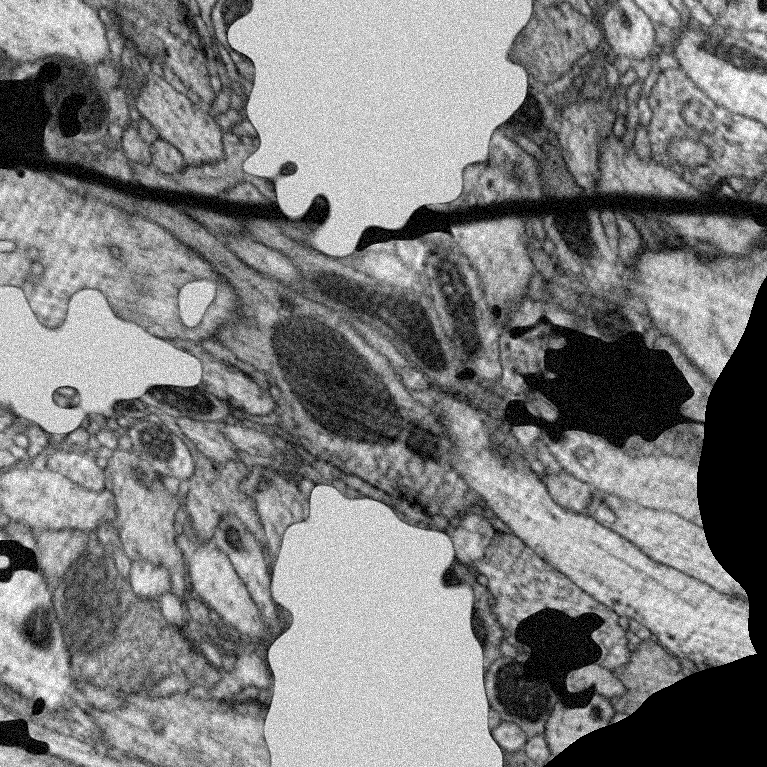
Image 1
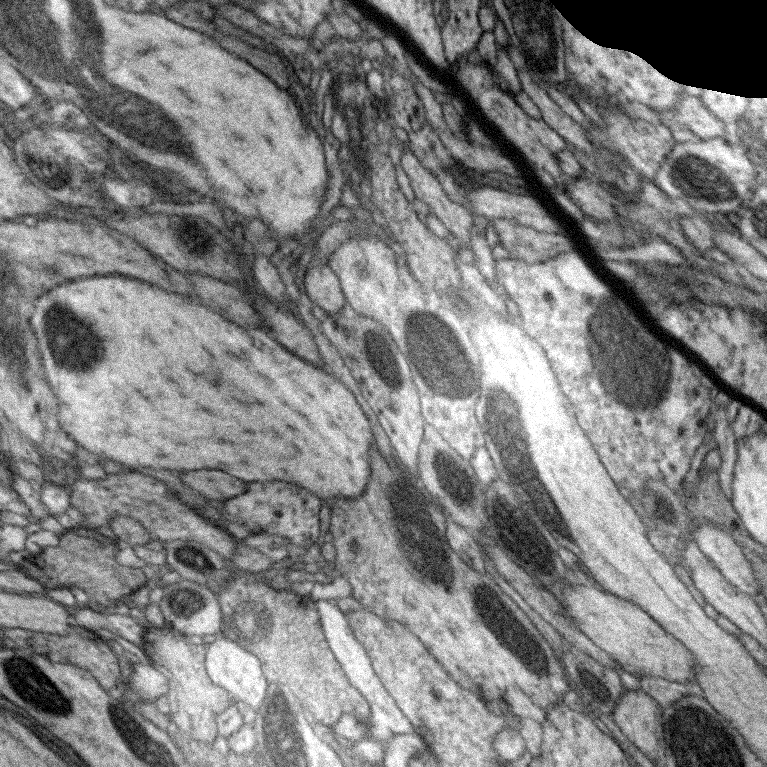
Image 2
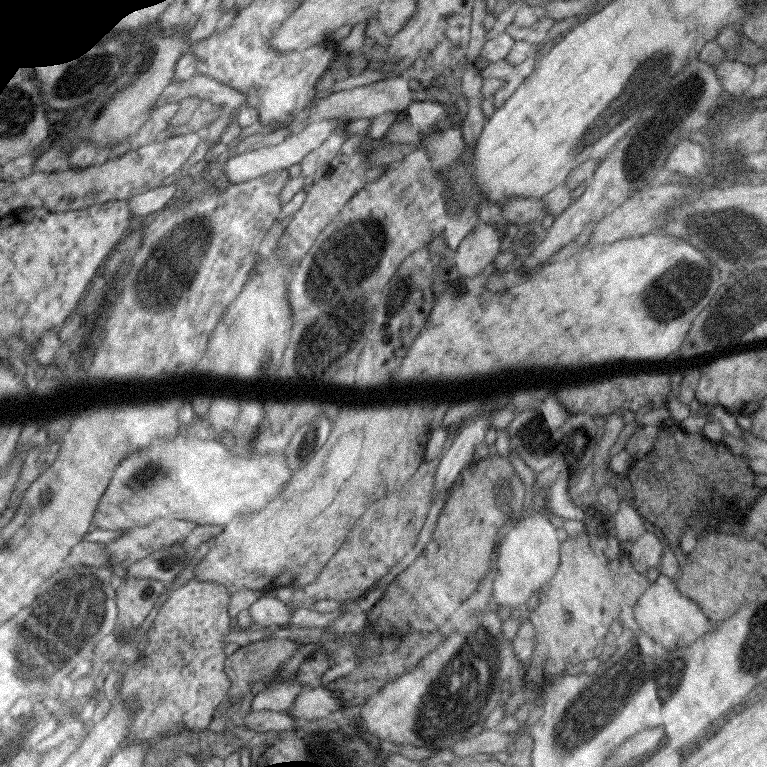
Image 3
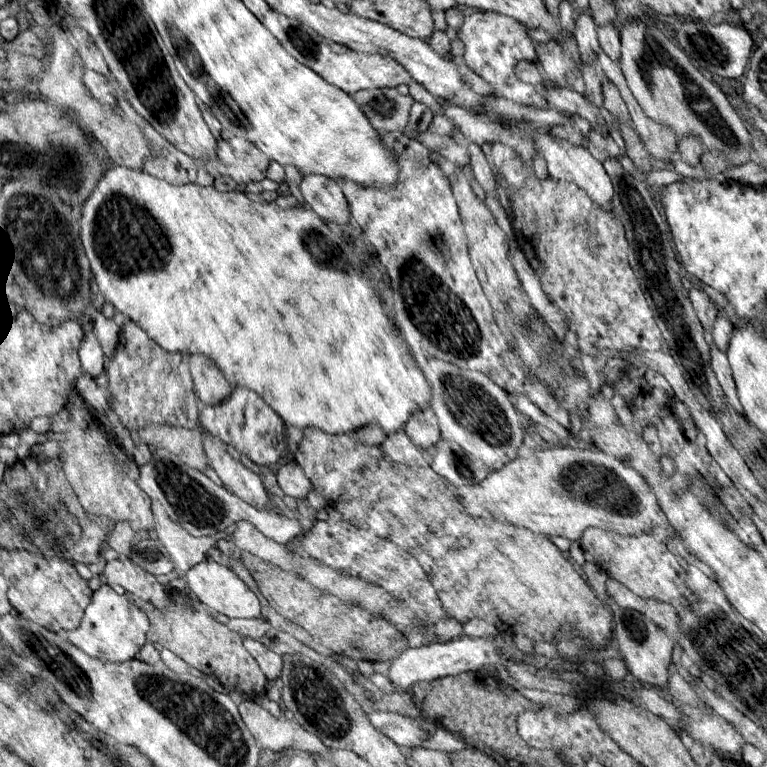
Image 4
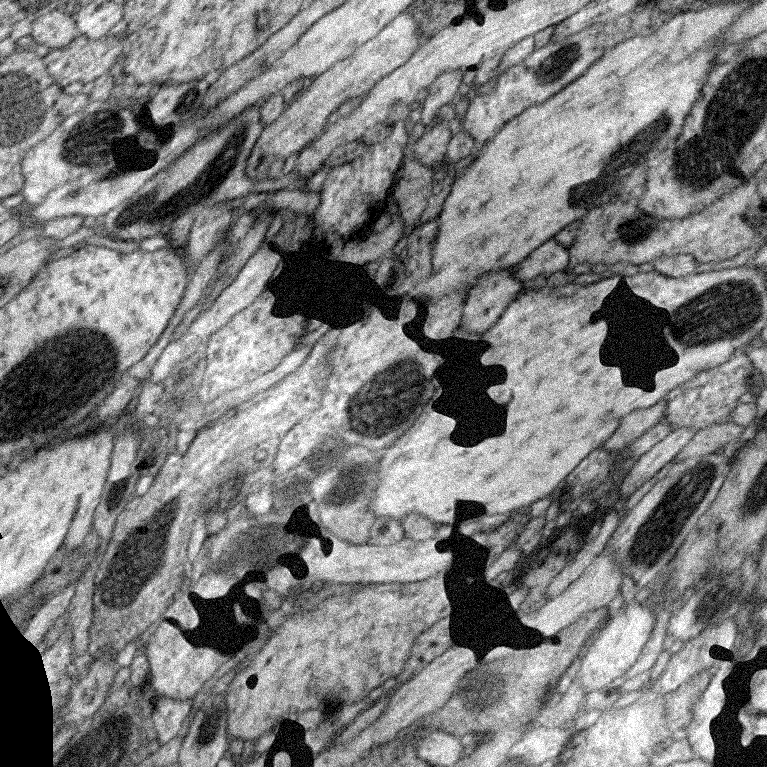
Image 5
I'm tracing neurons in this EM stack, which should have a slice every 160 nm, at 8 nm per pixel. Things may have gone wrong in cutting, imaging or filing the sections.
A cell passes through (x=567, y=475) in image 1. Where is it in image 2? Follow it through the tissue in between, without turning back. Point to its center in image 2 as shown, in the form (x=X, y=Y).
(x=641, y=719)

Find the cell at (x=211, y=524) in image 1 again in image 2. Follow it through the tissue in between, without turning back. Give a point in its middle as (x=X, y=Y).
(x=279, y=625)

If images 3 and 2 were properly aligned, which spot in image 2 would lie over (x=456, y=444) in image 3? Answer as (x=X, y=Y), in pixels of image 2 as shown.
(x=308, y=583)

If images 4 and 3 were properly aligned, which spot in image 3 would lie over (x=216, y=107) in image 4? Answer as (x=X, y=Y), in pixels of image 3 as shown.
(x=587, y=155)

